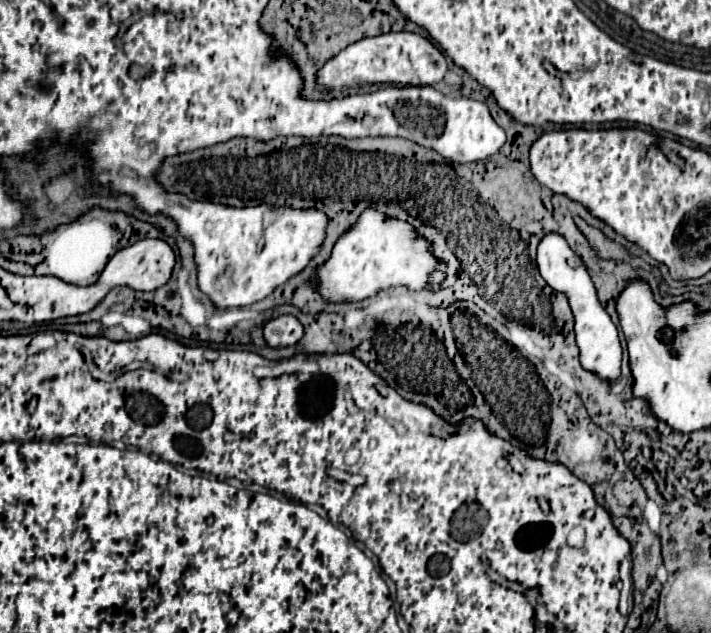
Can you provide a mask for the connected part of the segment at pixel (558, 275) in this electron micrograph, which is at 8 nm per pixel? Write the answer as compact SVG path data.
M548 234L542 238L538 246L538 270L546 284L570 300L570 308L574 314L574 332L576 332L576 346L580 350L580 364L584 370L596 374L600 380L618 378L620 364L622 364L622 346L618 338L618 328L614 326L608 312L602 308L596 288L590 282L590 276L584 276L582 260L574 254L568 242L558 234Z

